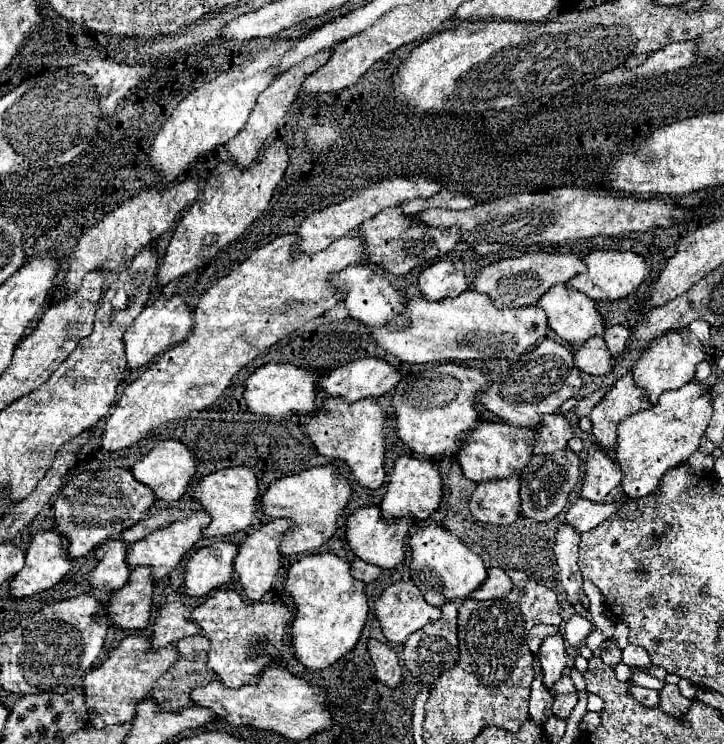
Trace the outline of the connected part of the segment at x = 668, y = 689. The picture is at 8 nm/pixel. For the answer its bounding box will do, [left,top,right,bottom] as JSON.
[659,684,691,716]

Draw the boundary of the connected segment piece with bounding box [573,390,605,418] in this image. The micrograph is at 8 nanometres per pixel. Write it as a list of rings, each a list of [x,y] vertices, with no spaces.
[[[597,390],[597,392],[593,392],[593,394],[589,394],[589,396],[585,396],[573,410],[575,410],[575,414],[581,418],[581,416],[589,416],[589,412],[603,400],[603,396],[605,396],[605,390]]]

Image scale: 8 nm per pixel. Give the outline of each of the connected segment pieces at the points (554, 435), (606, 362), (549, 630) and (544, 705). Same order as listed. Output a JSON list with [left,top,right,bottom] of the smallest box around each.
[[535,414,573,454],[575,336,613,376],[529,624,559,654],[529,656,553,728]]

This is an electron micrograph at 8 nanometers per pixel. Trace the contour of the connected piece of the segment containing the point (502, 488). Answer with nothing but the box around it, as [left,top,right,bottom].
[469,476,521,524]

